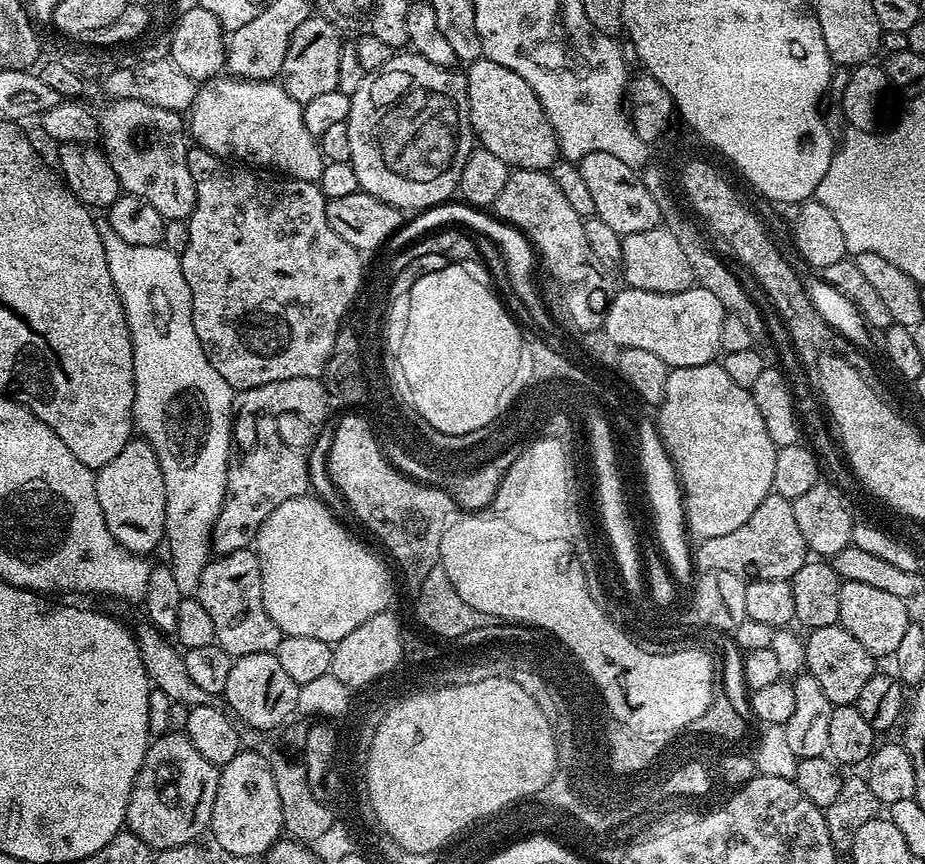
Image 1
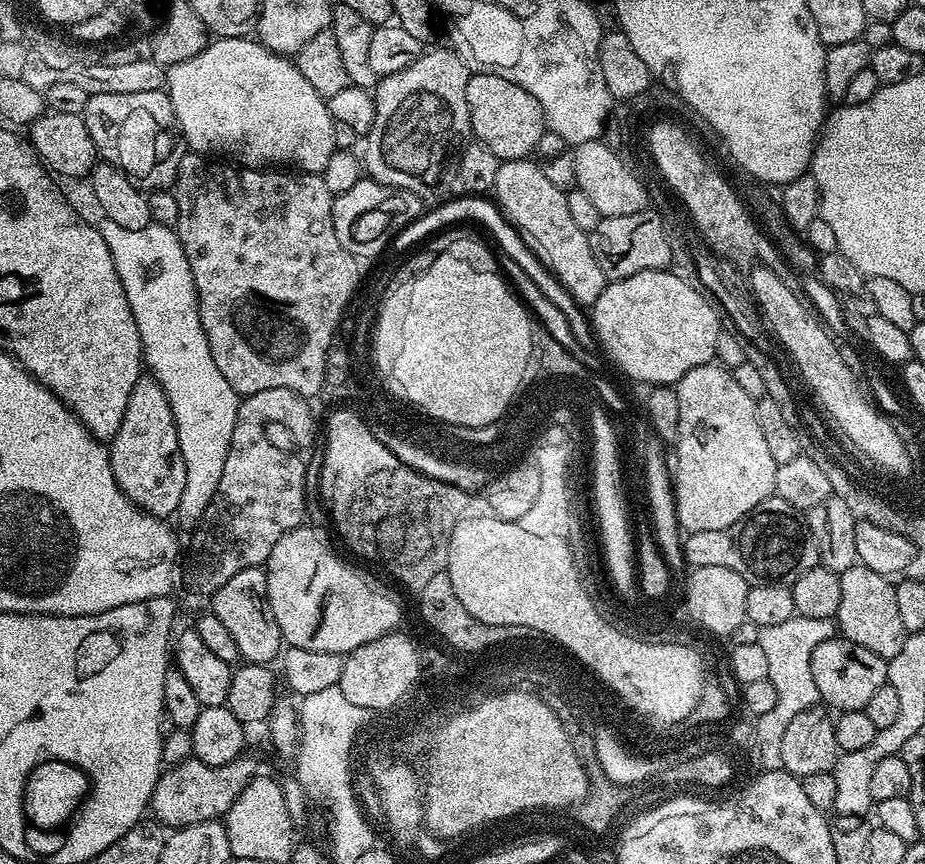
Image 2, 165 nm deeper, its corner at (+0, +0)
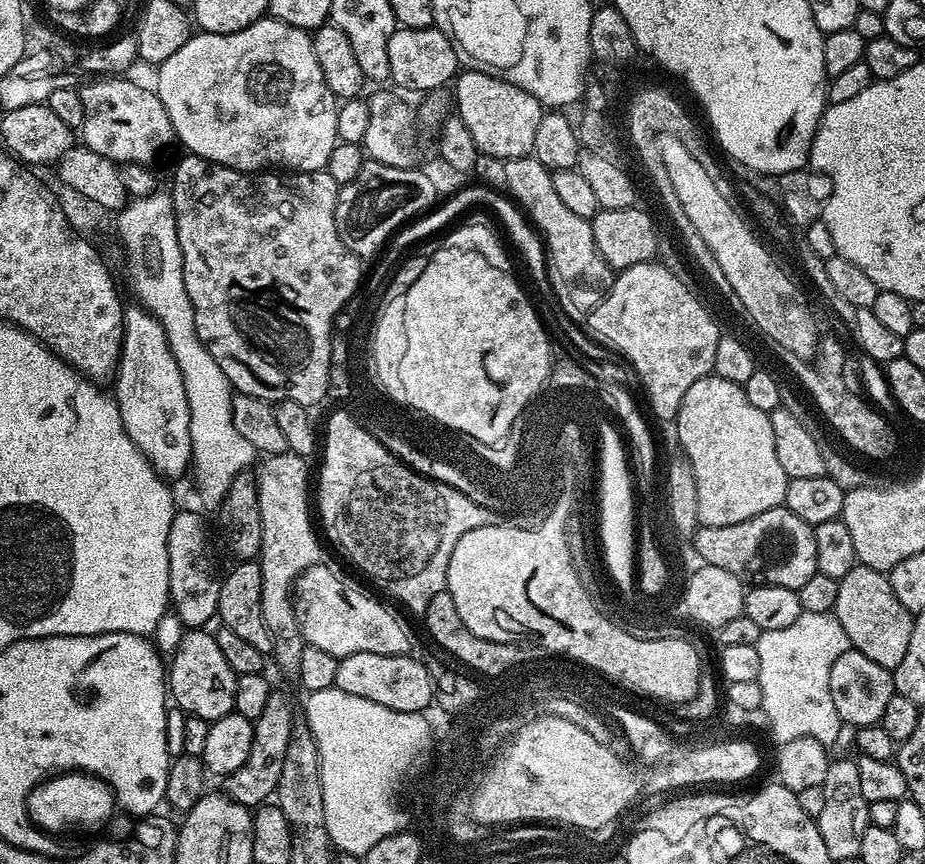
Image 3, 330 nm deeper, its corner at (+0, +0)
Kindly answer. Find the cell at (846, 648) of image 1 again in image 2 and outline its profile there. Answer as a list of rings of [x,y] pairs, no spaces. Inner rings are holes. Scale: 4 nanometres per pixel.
[[[843,638],[824,640],[813,648],[812,656],[809,658],[809,669],[812,671],[814,686],[817,687],[821,701],[840,712],[861,711],[868,704],[874,690],[878,690],[888,679],[888,666],[881,656],[875,656],[870,650]]]

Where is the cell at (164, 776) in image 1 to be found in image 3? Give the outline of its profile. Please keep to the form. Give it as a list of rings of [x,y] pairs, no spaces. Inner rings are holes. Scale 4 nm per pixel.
[[[280,690],[272,691],[270,698],[266,698],[266,710],[262,710],[262,714],[254,721],[254,742],[250,746],[250,758],[241,768],[223,777],[223,791],[229,799],[236,800],[252,810],[265,803],[275,793],[293,723],[294,717],[283,694]]]

